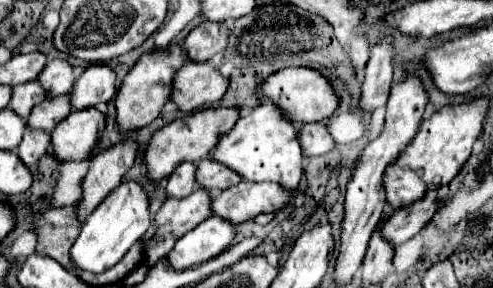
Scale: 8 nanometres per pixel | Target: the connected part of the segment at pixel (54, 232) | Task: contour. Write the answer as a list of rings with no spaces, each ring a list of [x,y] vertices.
[[[75,206],[35,212],[33,226],[37,228],[37,252],[55,258],[61,266],[71,270],[69,250],[75,242],[75,234],[81,230],[75,218]]]

